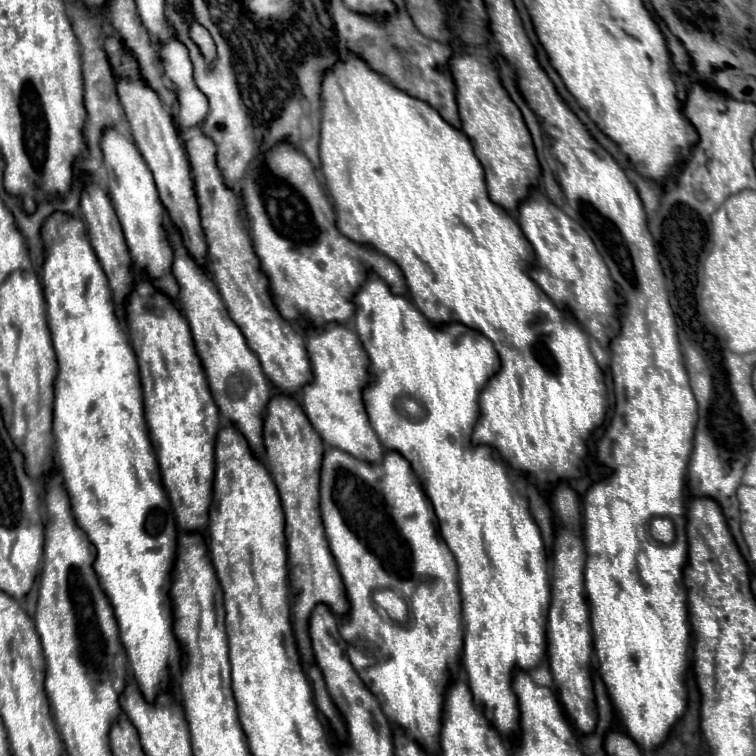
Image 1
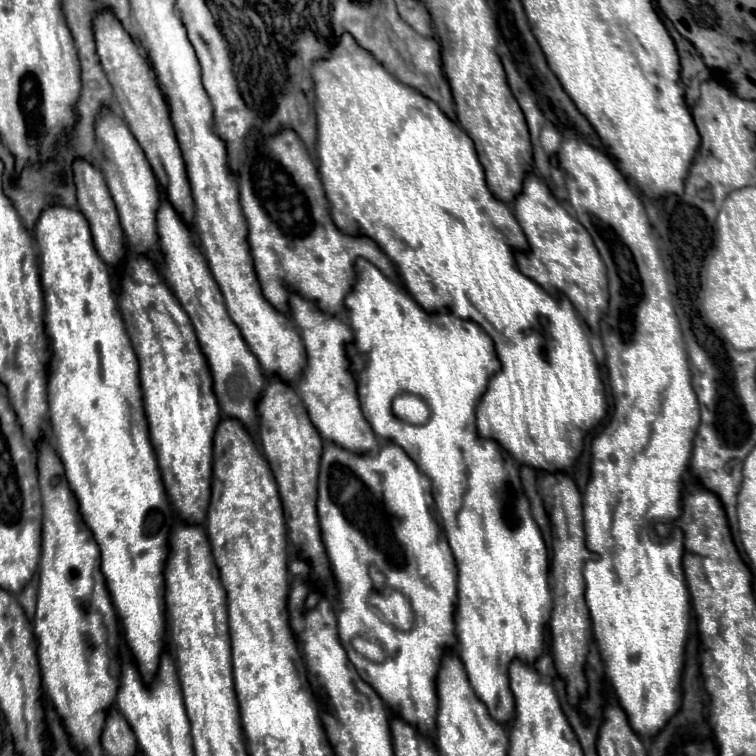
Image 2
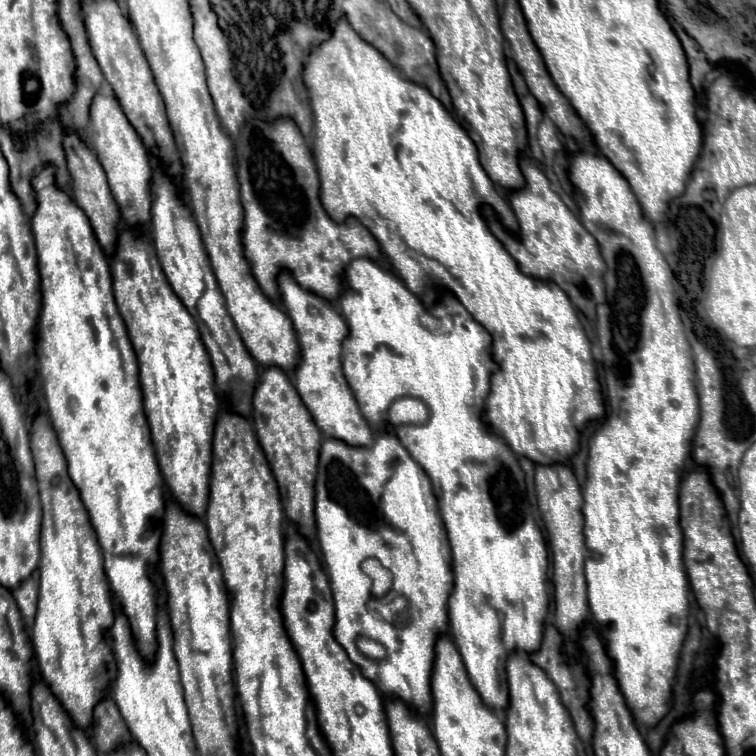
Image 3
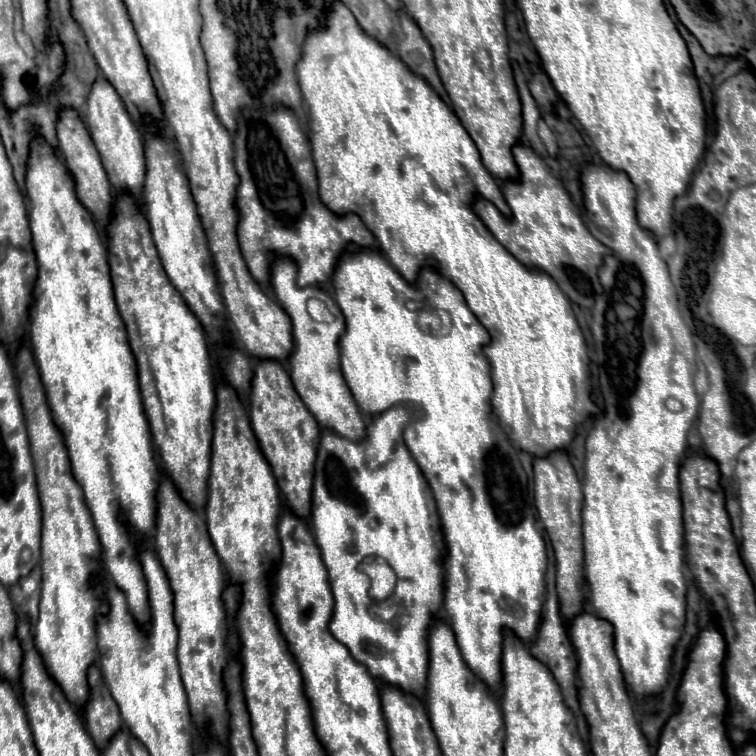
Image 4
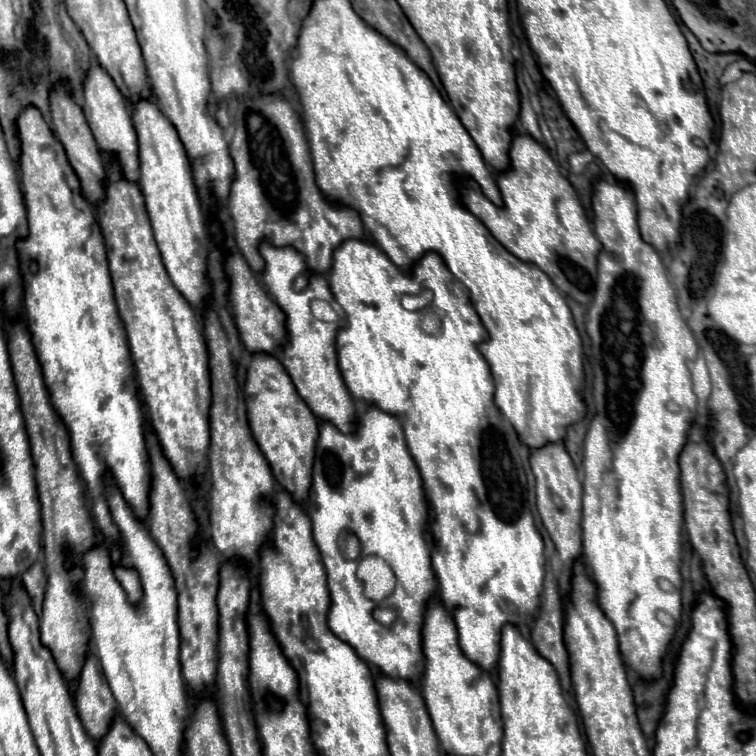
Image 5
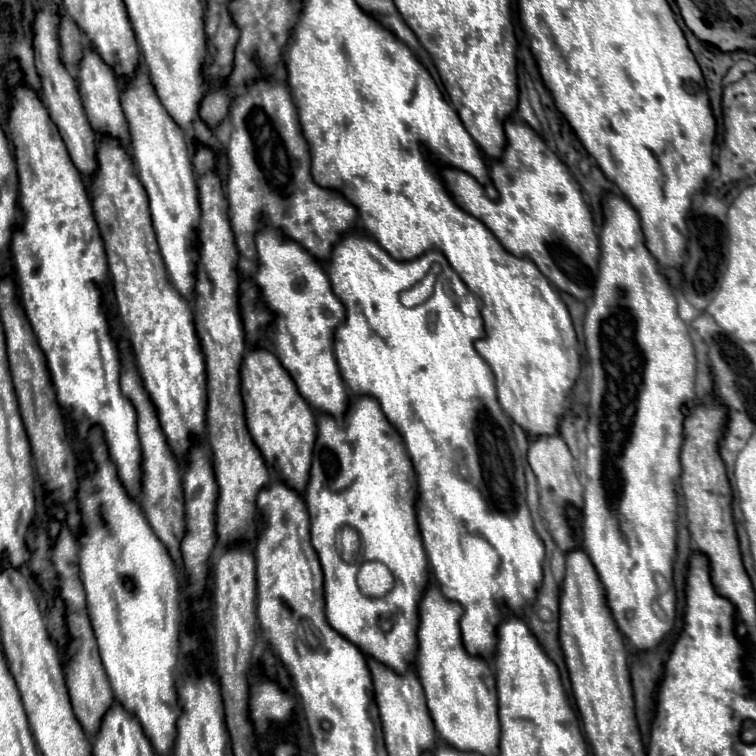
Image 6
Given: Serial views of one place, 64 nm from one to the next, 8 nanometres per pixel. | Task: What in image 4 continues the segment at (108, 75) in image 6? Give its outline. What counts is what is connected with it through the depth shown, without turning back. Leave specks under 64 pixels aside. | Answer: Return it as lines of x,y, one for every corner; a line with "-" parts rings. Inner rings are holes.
98,80
92,86
92,92
86,100
86,112
82,116
112,188
132,188
132,192
140,196
140,184
144,184
144,142
140,140
140,128
132,122
120,96
106,80

